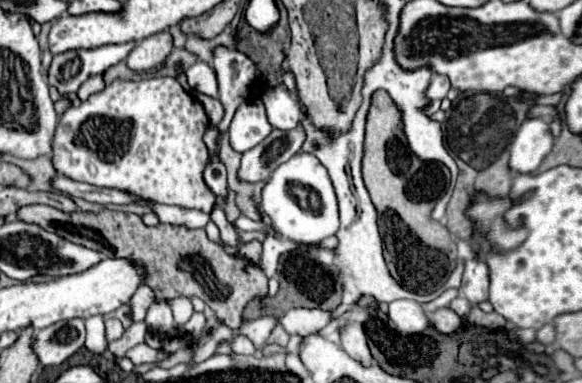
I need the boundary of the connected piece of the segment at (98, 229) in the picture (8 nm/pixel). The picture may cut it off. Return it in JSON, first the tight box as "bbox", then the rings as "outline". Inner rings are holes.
{"bbox":[17,205,249,327],"outline":[[[49,205],[19,207],[17,209],[17,219],[25,221],[25,223],[39,225],[45,231],[53,231],[53,233],[61,235],[63,239],[67,239],[71,243],[79,243],[87,249],[99,251],[105,257],[133,259],[147,269],[145,283],[155,291],[157,299],[167,301],[167,299],[175,299],[175,297],[197,295],[209,307],[213,307],[219,321],[223,321],[229,327],[239,327],[241,325],[241,313],[243,313],[243,307],[249,301],[249,261],[245,257],[229,255],[221,243],[215,243],[207,237],[205,229],[189,229],[189,227],[183,227],[183,225],[163,225],[163,223],[159,223],[155,227],[147,227],[141,221],[139,215],[131,215],[131,213],[115,213],[115,211],[101,211],[99,215],[97,213],[83,213],[83,211],[63,213],[63,211],[59,211],[55,207],[49,207]]]}

